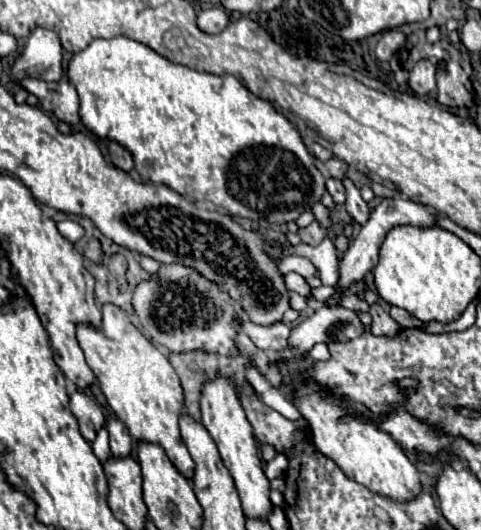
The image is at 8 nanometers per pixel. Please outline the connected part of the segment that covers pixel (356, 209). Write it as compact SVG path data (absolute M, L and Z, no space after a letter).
M344 177L342 183L344 183L344 187L346 187L346 201L344 201L346 211L350 213L350 217L352 217L354 223L364 225L364 223L368 221L370 211L368 211L366 201L360 197L360 189L358 189L358 187L352 183L352 179L348 179L348 177Z

